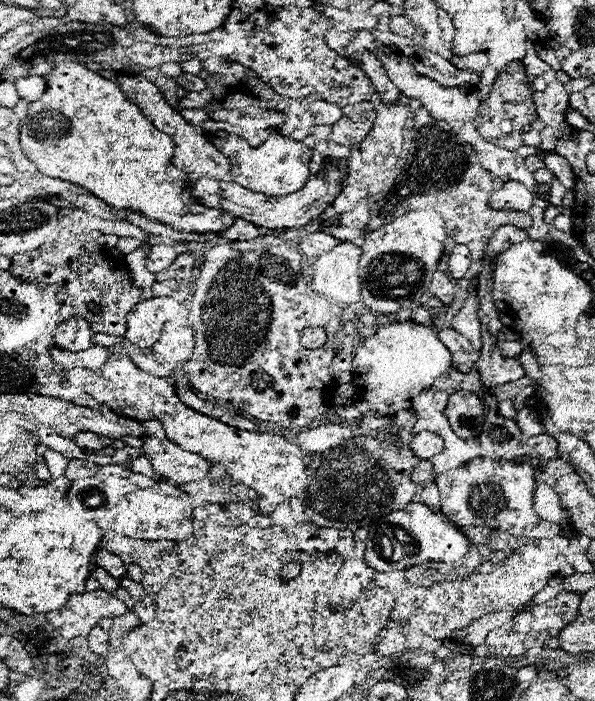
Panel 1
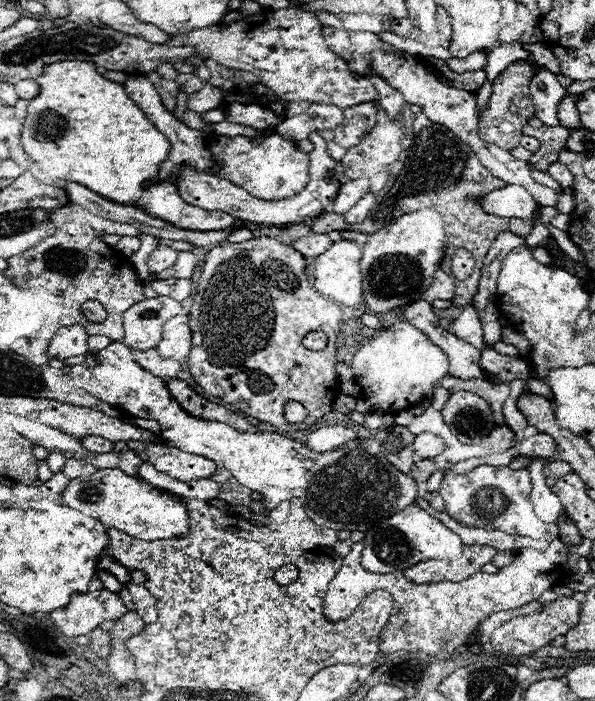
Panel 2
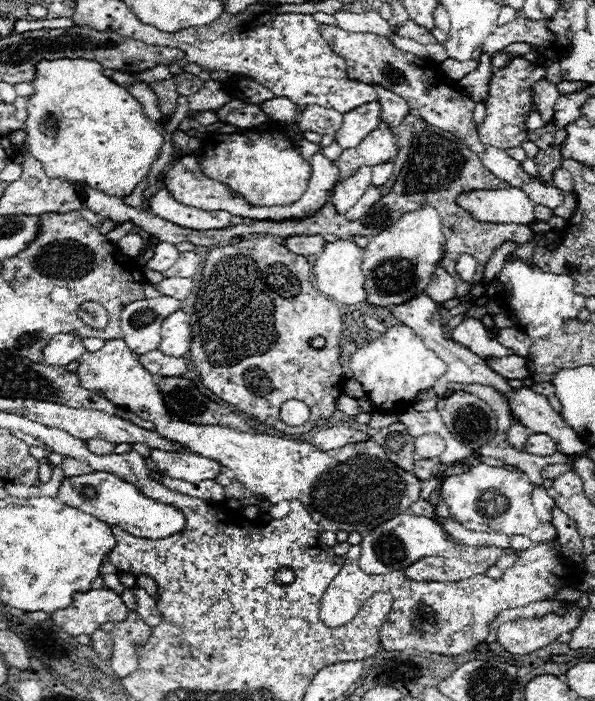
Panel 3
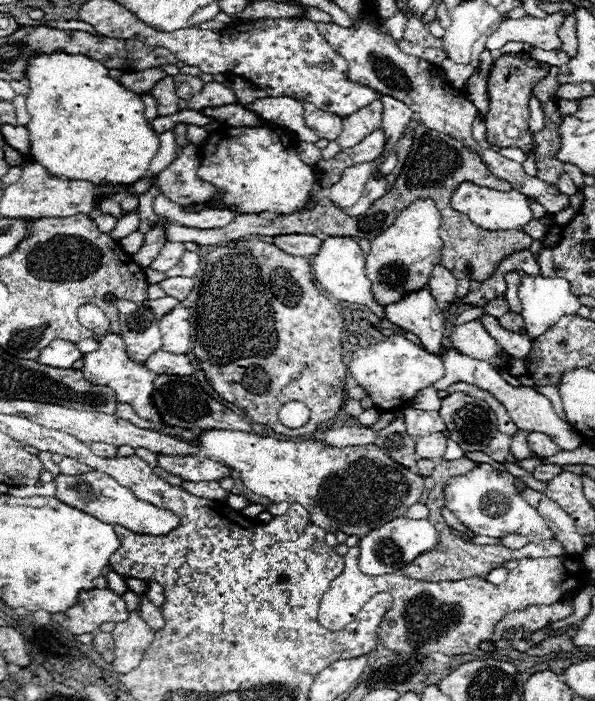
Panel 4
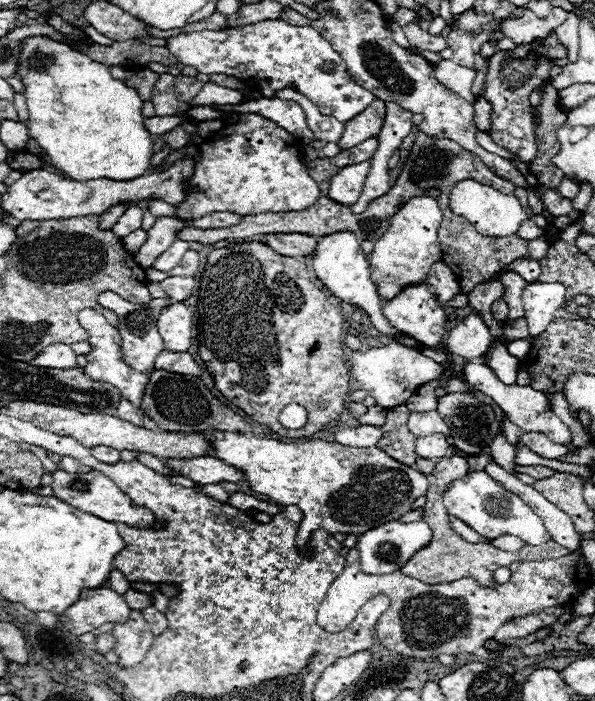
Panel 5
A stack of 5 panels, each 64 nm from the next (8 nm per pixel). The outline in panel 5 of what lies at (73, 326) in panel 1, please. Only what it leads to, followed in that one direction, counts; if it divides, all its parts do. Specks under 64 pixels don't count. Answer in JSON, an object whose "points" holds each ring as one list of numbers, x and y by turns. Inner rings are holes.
{"points":[[52,344,44,348,36,358,32,358,28,364,40,366,40,368,58,368,68,370,76,366,76,354,70,350,68,344]]}

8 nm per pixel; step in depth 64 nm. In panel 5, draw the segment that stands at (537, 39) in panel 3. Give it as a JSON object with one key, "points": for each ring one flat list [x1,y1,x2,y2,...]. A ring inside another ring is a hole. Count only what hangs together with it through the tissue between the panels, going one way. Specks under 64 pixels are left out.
{"points":[[524,10,520,18,510,18,502,22,504,36,510,38,514,44,530,44,534,38,546,38,546,34,552,30,552,22,542,22,536,18,534,12]]}

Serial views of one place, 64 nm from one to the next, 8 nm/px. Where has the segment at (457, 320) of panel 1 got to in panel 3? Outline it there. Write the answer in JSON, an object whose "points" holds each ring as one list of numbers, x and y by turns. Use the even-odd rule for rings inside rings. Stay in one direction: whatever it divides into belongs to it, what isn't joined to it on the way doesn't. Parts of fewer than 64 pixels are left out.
{"points":[[466,318,462,320,454,330,452,330,452,340,456,340,458,344,464,344,470,352,476,352,476,356,480,358,502,358,502,356,510,356,512,350,504,348,500,342,492,340,484,328,484,324,476,318]]}

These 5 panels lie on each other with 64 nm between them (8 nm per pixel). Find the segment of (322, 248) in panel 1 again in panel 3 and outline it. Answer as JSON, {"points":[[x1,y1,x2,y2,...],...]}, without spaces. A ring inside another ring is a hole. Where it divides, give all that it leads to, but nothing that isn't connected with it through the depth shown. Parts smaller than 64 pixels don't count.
{"points":[[318,234,312,236,288,236,282,246,286,246,290,252,296,252,300,256,316,256,322,252,326,240]]}

